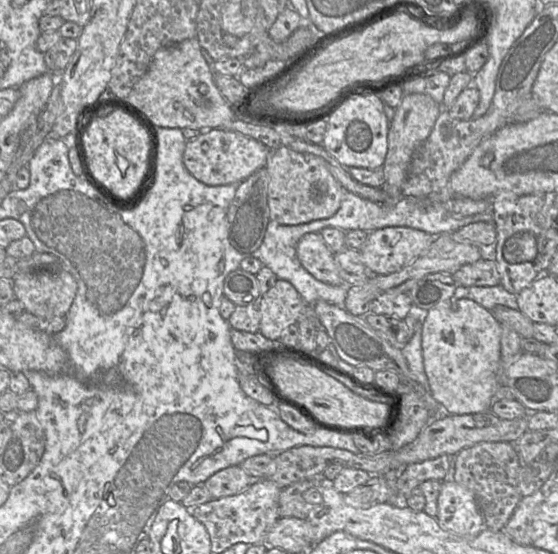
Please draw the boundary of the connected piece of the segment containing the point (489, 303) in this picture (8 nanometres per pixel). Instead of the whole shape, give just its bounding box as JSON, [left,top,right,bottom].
[453,284,517,311]

